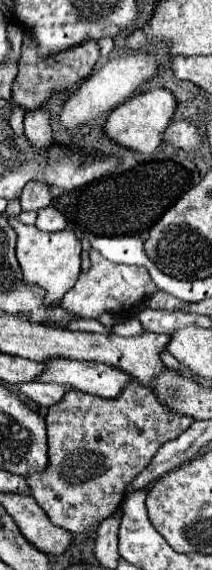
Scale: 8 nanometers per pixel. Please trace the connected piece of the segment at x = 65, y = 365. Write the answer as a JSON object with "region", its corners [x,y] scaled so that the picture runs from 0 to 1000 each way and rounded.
{"region":[[[226,632],[226,649],[179,663],[189,670],[283,670],[349,684],[481,695],[557,698],[594,674],[632,670],[585,649],[538,642],[481,642],[462,635],[368,635],[368,632]]]}

